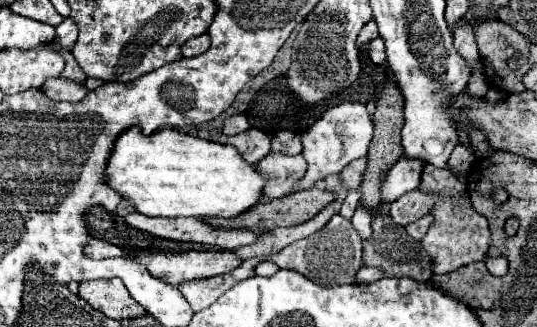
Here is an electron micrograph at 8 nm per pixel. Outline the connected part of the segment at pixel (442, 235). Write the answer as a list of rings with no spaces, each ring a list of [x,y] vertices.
[[[426,165],[424,173],[422,173],[420,189],[438,199],[438,205],[432,211],[436,221],[422,239],[422,247],[434,259],[434,273],[450,273],[462,265],[482,261],[486,257],[486,251],[490,245],[490,231],[488,231],[488,223],[482,215],[476,215],[476,211],[470,205],[462,207],[458,203],[460,197],[468,197],[466,185],[460,183],[448,169]]]

